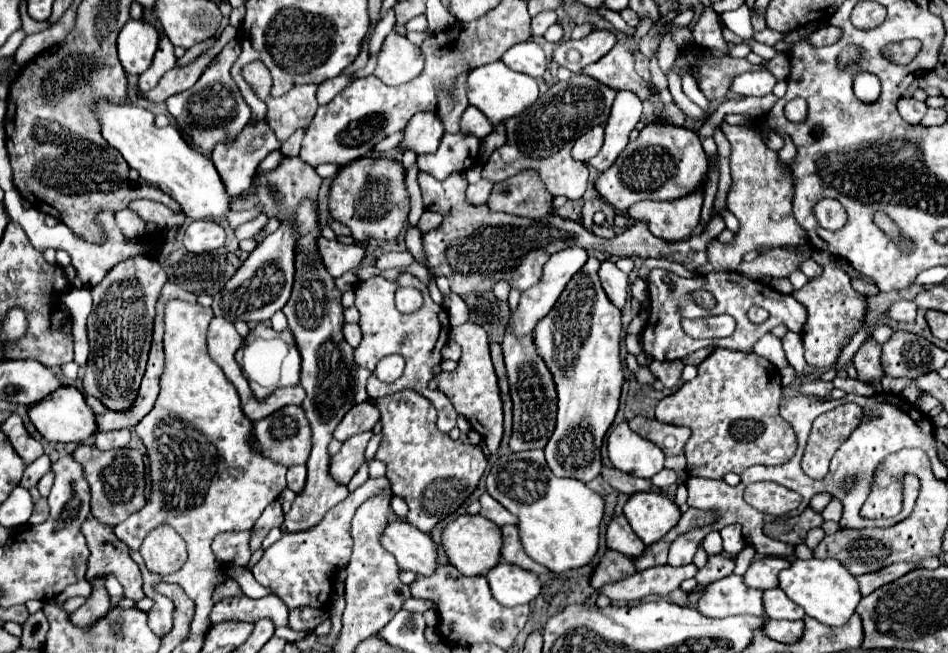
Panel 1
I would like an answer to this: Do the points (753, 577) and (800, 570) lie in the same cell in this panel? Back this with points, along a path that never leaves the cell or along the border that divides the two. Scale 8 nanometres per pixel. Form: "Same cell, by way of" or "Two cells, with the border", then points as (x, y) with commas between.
Two cells, with the border (779, 586), (779, 573), (781, 571), (784, 571), (785, 569), (788, 569), (791, 566), (792, 559)

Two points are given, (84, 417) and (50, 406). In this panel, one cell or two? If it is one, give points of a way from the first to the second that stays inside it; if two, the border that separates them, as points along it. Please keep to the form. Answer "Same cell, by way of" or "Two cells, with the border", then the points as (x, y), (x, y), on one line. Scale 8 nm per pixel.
Same cell, by way of (67, 417)

